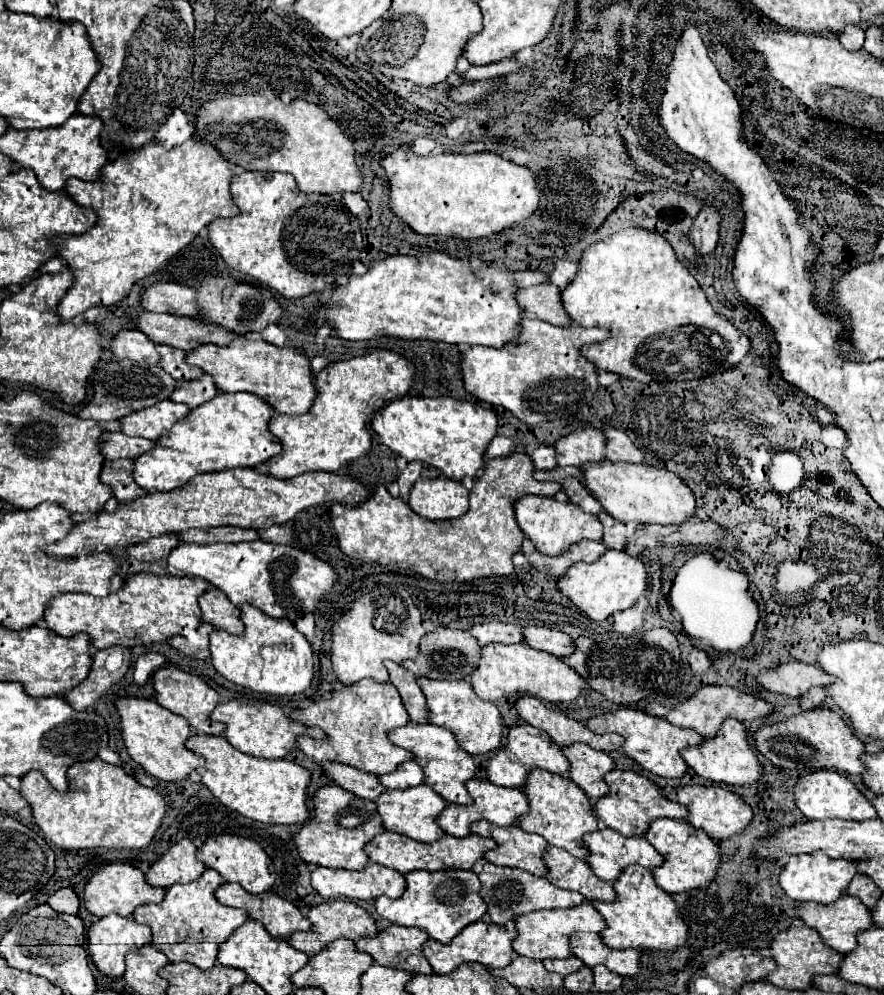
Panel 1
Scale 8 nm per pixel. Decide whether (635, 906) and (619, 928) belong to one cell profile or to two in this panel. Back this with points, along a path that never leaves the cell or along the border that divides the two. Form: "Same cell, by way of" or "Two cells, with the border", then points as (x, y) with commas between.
Same cell, by way of (625, 915), (625, 926)

